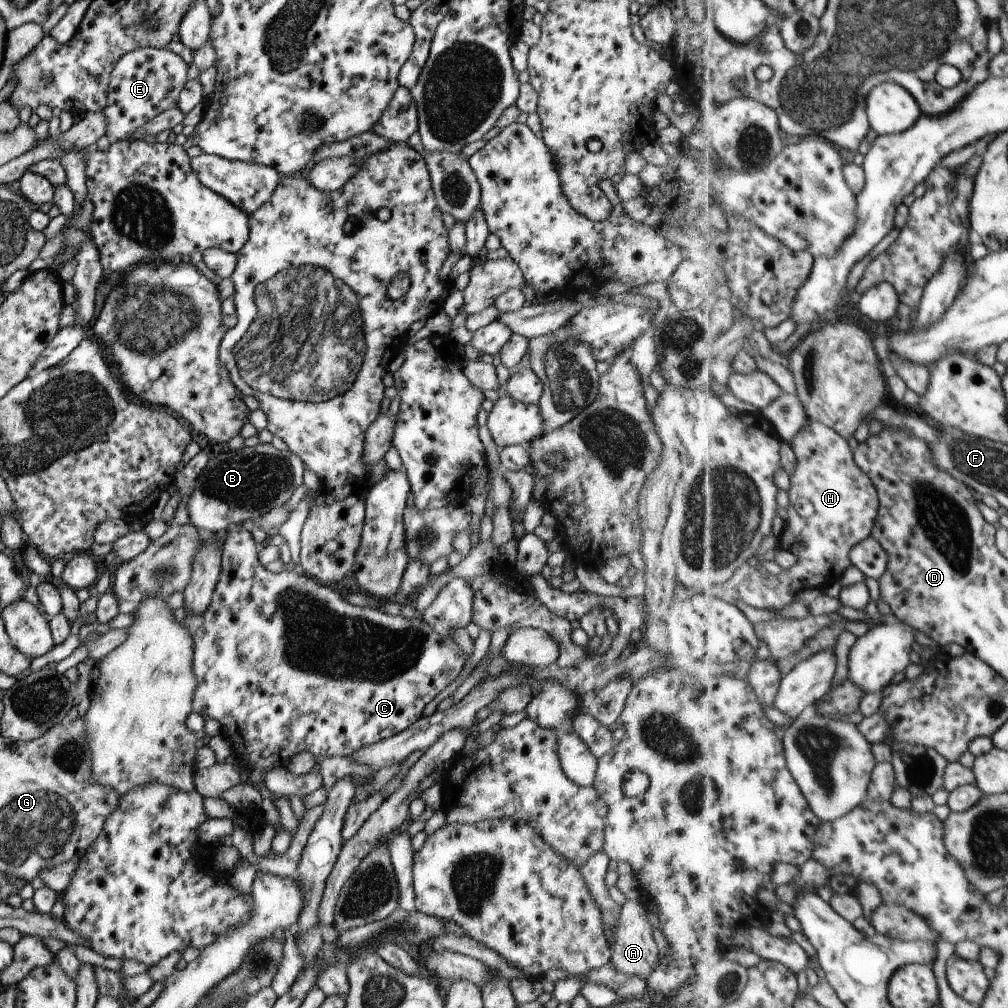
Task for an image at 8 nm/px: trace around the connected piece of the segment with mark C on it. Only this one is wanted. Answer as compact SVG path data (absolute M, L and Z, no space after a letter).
M241 525L227 528L227 536L225 536L221 550L219 578L213 589L209 606L201 615L203 624L191 636L193 643L191 670L195 676L195 692L191 698L191 710L197 712L204 720L211 718L218 722L221 730L223 728L231 730L231 732L223 732L225 738L233 736L233 738L239 738L243 746L249 744L249 748L257 748L257 750L249 750L249 766L251 768L247 768L245 780L247 784L255 786L255 788L263 786L263 778L265 778L267 770L285 767L289 759L298 752L309 752L315 758L349 757L363 746L375 744L375 742L409 728L422 716L425 705L431 702L445 688L446 684L453 682L459 674L464 673L467 676L472 670L470 668L469 671L463 671L467 657L463 654L463 650L460 650L459 646L453 642L453 639L437 634L429 624L423 622L423 619L415 617L406 619L401 615L393 616L385 614L382 610L349 604L343 596L304 575L298 569L277 573L269 572L257 560L259 548L260 546L253 542L250 531L241 528Z

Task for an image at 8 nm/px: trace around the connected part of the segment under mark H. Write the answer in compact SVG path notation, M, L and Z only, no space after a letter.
M808 421L801 432L795 436L793 450L797 456L797 468L790 477L789 502L786 507L788 517L785 523L780 523L778 537L780 548L790 551L797 559L794 567L785 569L779 576L769 575L765 578L757 566L743 564L737 572L717 589L717 594L727 602L735 604L735 600L751 606L751 608L764 610L781 610L787 604L796 600L795 596L809 588L825 590L839 578L843 572L852 565L850 552L859 542L873 535L875 524L877 524L880 498L878 489L870 476L863 472L862 468L855 462L854 452L849 442L837 434L830 426L825 426L819 421Z

